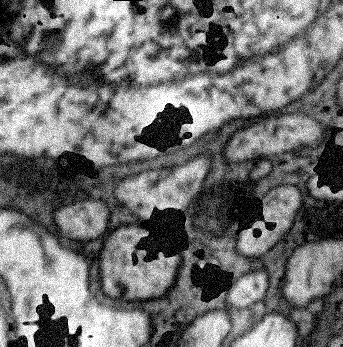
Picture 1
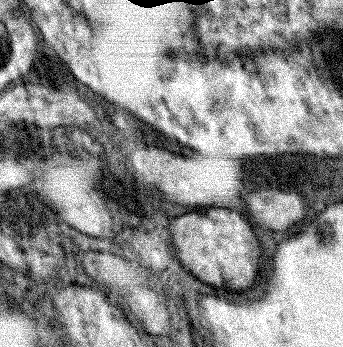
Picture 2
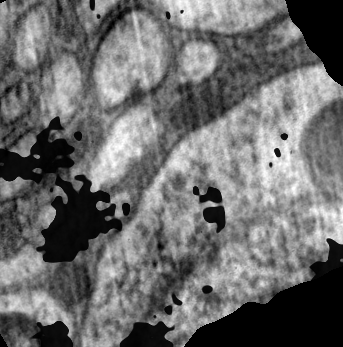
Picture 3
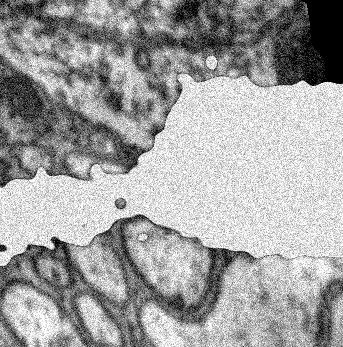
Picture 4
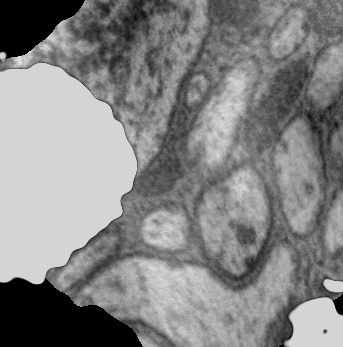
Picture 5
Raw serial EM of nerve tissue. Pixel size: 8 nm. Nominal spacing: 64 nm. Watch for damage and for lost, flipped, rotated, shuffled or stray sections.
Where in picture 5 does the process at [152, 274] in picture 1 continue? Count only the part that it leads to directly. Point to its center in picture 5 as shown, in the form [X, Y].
[237, 225]

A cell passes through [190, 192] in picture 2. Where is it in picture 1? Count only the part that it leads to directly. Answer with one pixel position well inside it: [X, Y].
[156, 198]

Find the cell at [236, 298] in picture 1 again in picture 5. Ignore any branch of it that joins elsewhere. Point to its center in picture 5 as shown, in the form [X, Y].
[342, 141]

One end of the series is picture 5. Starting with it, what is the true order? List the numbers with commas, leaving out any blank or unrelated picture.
5, 4, 3, 2, 1

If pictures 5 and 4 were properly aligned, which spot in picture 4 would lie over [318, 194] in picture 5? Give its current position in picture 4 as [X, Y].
[87, 282]

